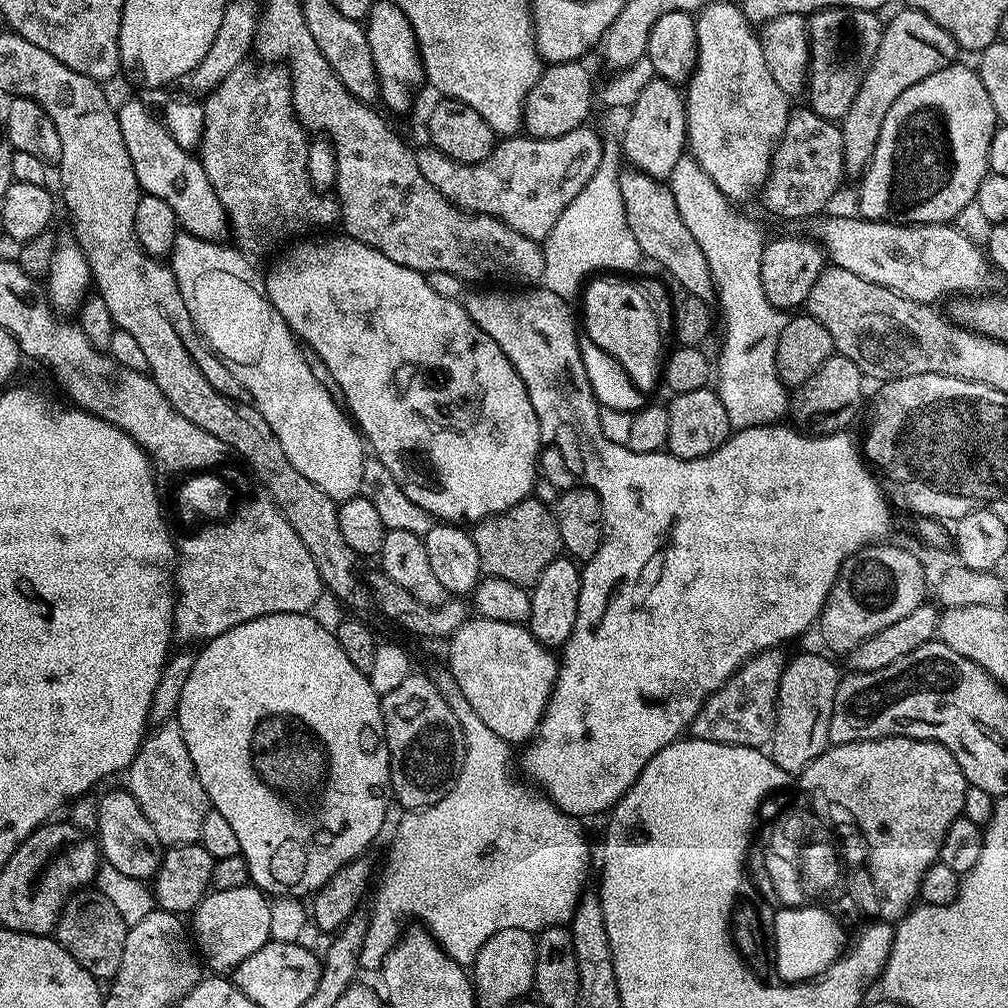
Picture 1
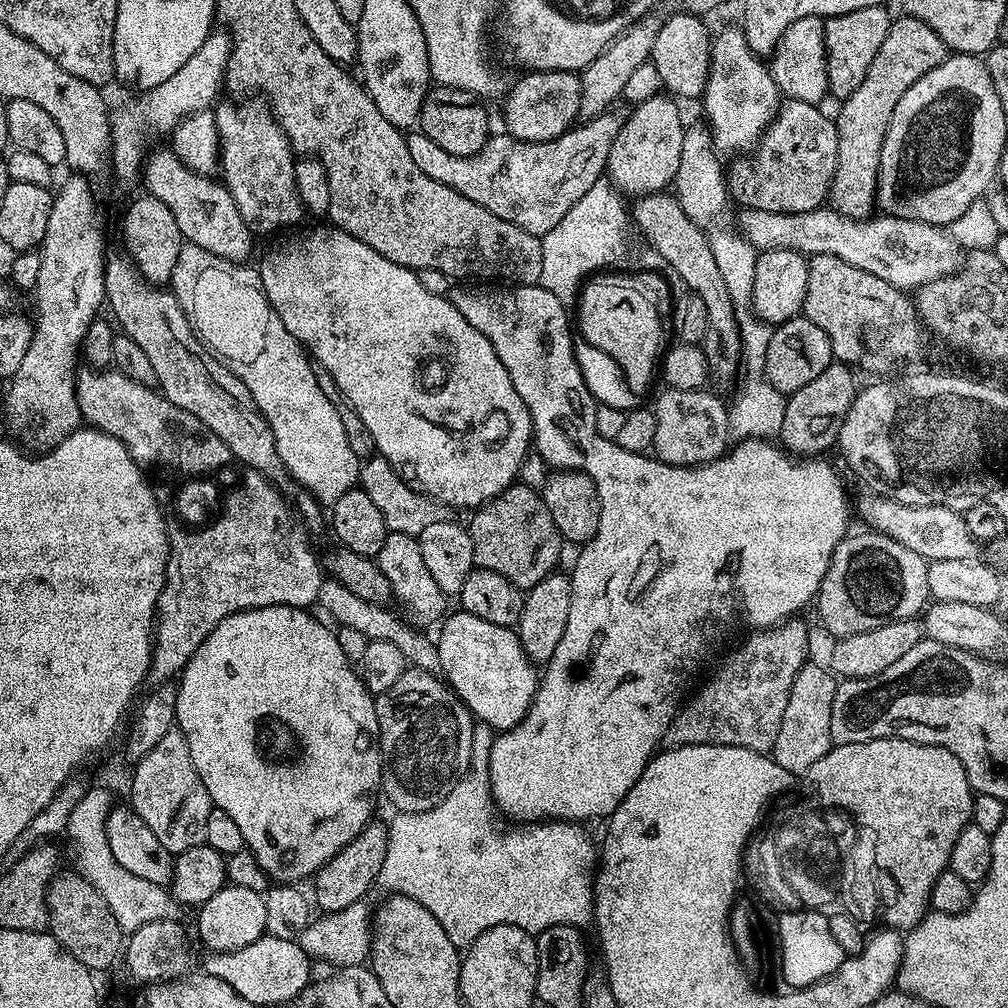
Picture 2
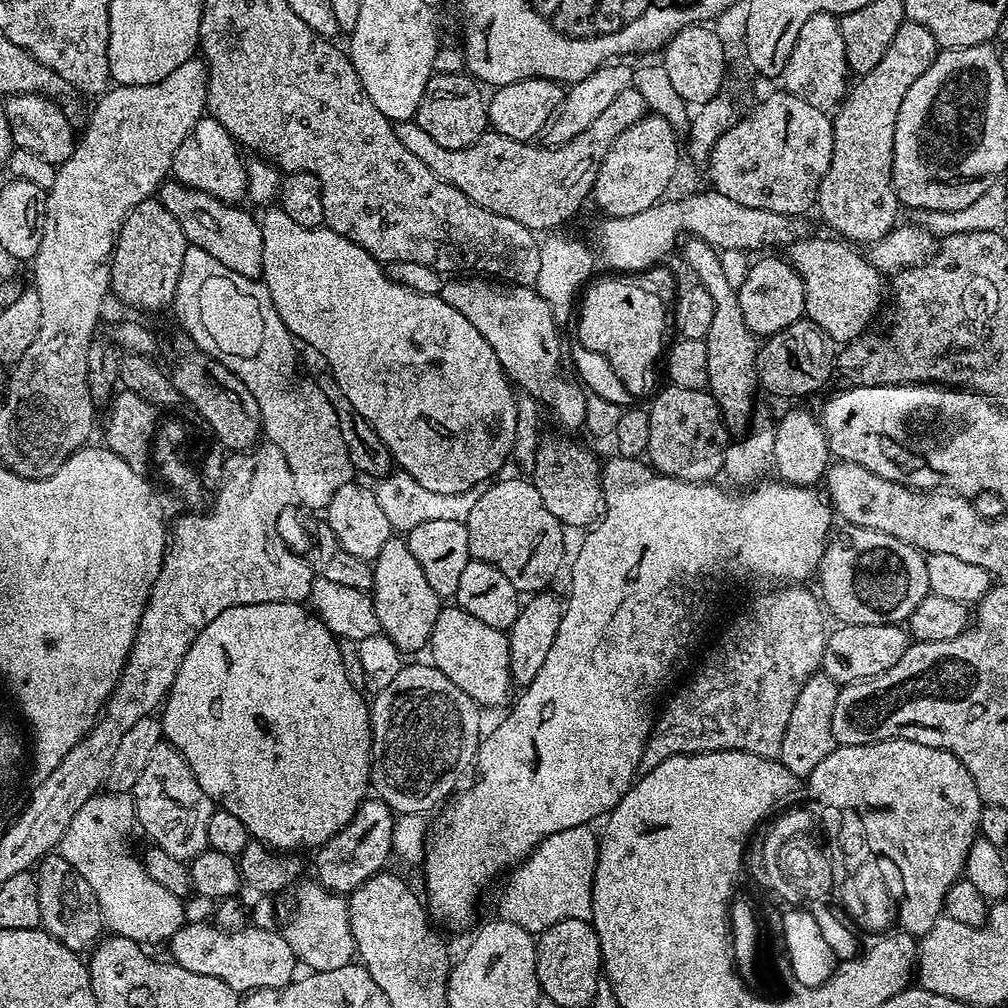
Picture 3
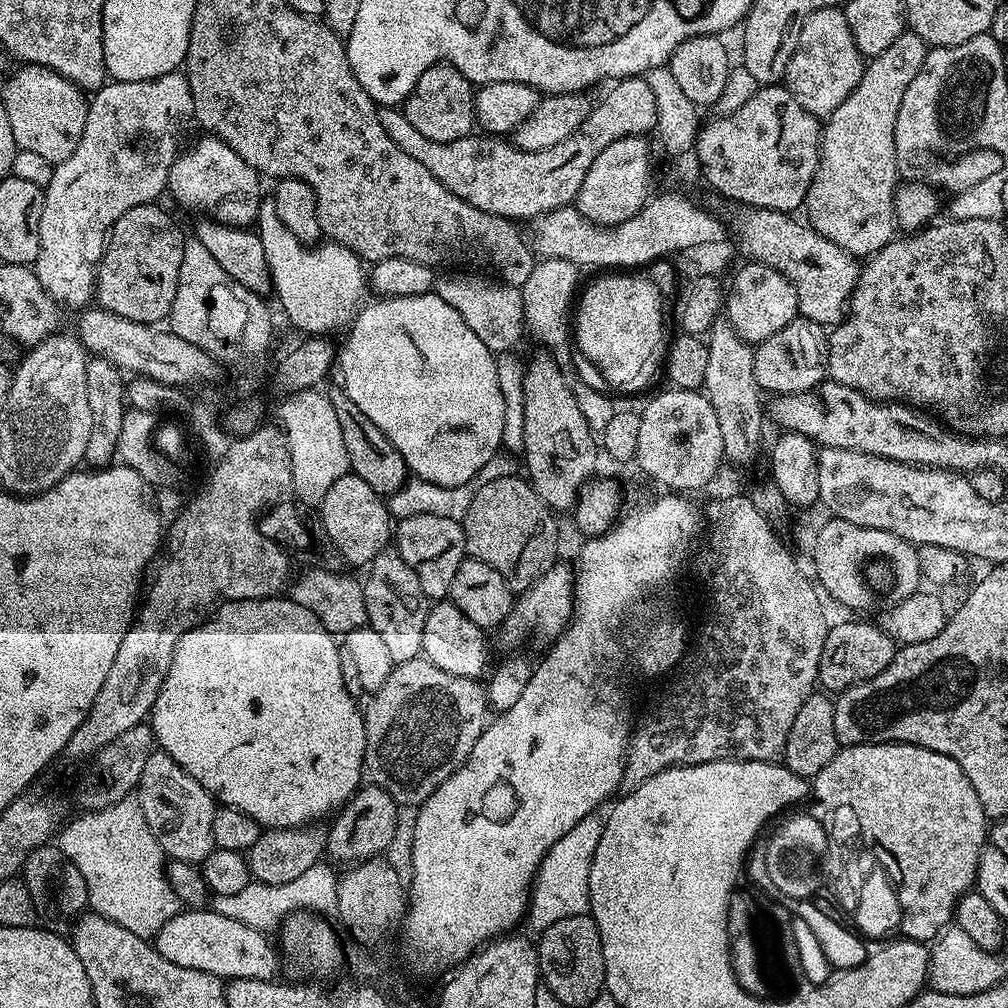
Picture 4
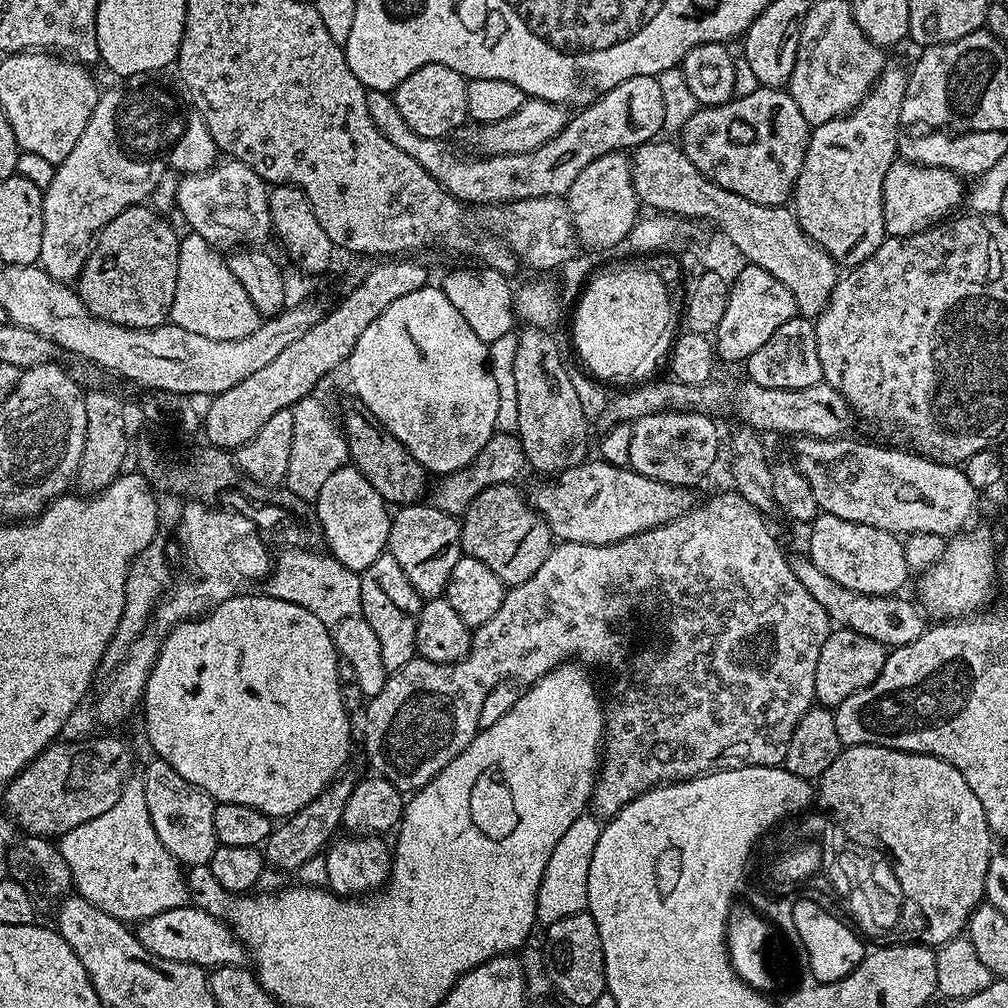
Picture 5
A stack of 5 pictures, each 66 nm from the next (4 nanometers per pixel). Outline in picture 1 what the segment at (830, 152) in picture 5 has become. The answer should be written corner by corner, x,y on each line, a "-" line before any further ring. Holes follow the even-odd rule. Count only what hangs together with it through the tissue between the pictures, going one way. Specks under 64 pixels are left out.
907,6
901,8
892,21
889,19
885,23
882,42
878,42
878,50
867,61
858,94
842,121
844,171
849,177
859,177
868,168
874,146
878,146
882,122
886,122
886,110
898,102
899,96
910,90
910,86
916,82
930,78
935,72
948,68
958,60
954,38
950,38
950,34
946,34
946,30
942,30
934,18
926,18
926,14

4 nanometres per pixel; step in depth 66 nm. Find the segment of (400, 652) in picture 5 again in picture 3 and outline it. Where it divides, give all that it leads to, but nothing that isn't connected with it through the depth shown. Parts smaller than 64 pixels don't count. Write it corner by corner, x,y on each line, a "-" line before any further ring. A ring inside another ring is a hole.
393,534
386,546
382,546
381,552
376,555
372,564
370,595
380,623
380,632
388,636
394,646
398,646
401,654
416,652
423,644
425,647
431,641
434,622
438,622
442,607
442,598
434,594
430,582
426,582
422,566
418,566
414,554
410,554
407,539

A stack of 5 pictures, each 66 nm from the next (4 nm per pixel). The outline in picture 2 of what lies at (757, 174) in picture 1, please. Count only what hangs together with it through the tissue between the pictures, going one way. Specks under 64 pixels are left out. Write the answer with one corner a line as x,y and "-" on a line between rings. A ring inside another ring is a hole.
739,27
728,28
725,32
715,33
712,41
712,61
706,90
702,97
704,112
708,115
707,127
712,134
712,147
721,157
732,158
756,147
760,135
768,129
782,103
782,93
776,87
769,65
750,50
743,31

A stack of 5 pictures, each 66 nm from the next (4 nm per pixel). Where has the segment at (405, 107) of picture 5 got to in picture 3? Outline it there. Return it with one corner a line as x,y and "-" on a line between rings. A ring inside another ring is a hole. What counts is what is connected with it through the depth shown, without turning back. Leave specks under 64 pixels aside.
463,71
436,72
426,82
426,90
422,94
422,102
418,102
418,110
414,117
416,124
438,142
438,146
446,146
446,150
462,150
474,142
478,142
481,134
489,131
488,101
481,85
471,75

